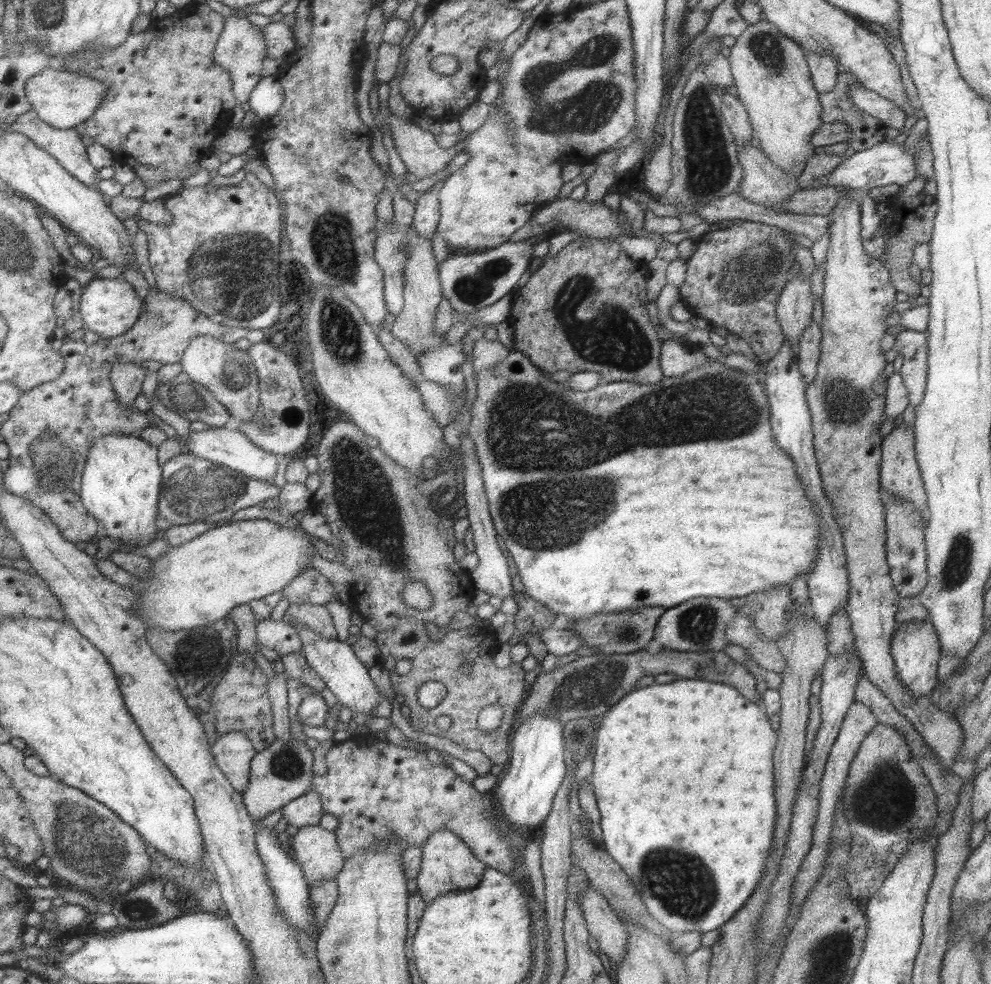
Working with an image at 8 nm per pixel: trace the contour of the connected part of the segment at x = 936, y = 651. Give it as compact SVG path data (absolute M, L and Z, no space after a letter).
M927 619L901 621L895 625L896 629L892 632L890 640L890 651L896 675L914 697L928 695L937 684L936 670L941 655L937 633Z

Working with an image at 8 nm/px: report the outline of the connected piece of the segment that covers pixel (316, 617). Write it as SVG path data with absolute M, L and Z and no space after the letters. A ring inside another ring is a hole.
M291 603L285 611L282 621L291 626L305 625L326 639L336 639L331 615L323 605Z

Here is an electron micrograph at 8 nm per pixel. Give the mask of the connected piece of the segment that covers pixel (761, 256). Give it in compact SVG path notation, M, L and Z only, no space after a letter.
M744 220L720 230L701 229L697 233L697 249L686 260L687 272L679 286L680 300L690 307L690 312L704 318L710 326L723 327L751 347L758 362L768 361L783 344L783 334L777 324L775 308L783 286L787 284L787 271L795 261L789 246L795 244L785 235L789 233L760 222Z

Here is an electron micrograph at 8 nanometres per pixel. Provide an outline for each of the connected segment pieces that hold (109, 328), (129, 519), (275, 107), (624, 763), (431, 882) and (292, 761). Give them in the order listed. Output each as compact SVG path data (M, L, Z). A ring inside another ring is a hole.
M94 277L85 288L80 307L84 327L99 335L101 340L109 340L120 335L126 336L138 319L144 304L144 301L139 300L139 295L135 293L133 286L122 278L103 280Z
M105 434L90 446L88 463L82 480L82 500L89 516L97 516L106 536L117 538L136 550L155 538L158 499L160 498L161 467L157 464L157 446L131 434Z
M276 72L271 76L261 77L257 81L250 92L248 103L250 110L263 122L279 110L283 99L284 92Z
M684 679L669 684L651 683L648 686L632 689L625 693L608 711L599 717L594 740L595 755L593 771L588 776L588 784L594 792L597 809L601 815L599 826L602 847L606 853L622 868L631 884L637 887L638 895L645 905L649 916L673 935L688 930L707 932L715 930L733 913L741 908L750 892L755 890L757 880L763 874L764 860L769 852L775 816L773 802L773 774L771 774L771 756L776 745L776 733L769 725L768 716L753 701L739 694L739 691L725 683L703 679Z
M436 830L427 837L421 849L420 869L415 878L417 892L425 905L448 892L467 891L480 881L486 866L450 830Z
M290 737L287 742L274 739L263 751L256 753L249 766L248 785L241 792L243 807L255 822L271 812L286 806L309 790L313 773L313 752L305 742Z

